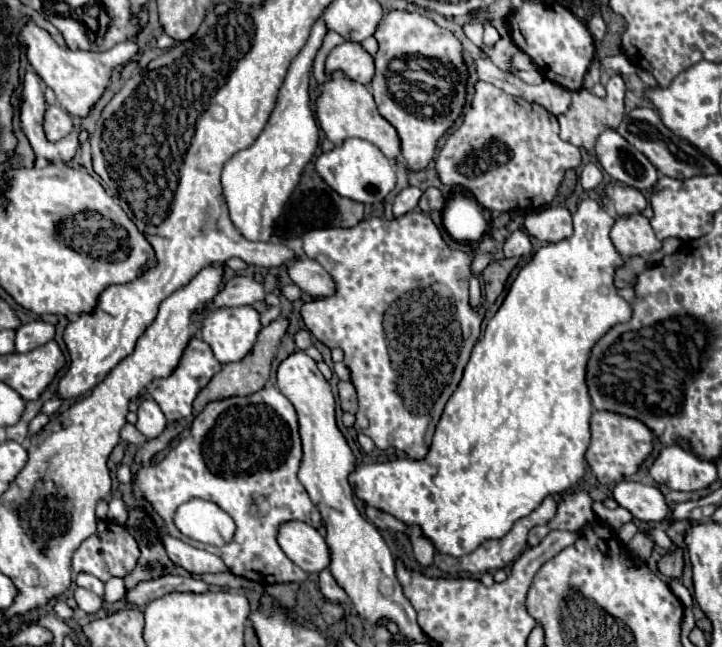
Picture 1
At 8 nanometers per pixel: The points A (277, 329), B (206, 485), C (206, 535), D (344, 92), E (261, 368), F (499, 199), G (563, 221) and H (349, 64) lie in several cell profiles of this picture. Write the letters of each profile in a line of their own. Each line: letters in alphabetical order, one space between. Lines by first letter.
A E
B
C
D
F
G
H

